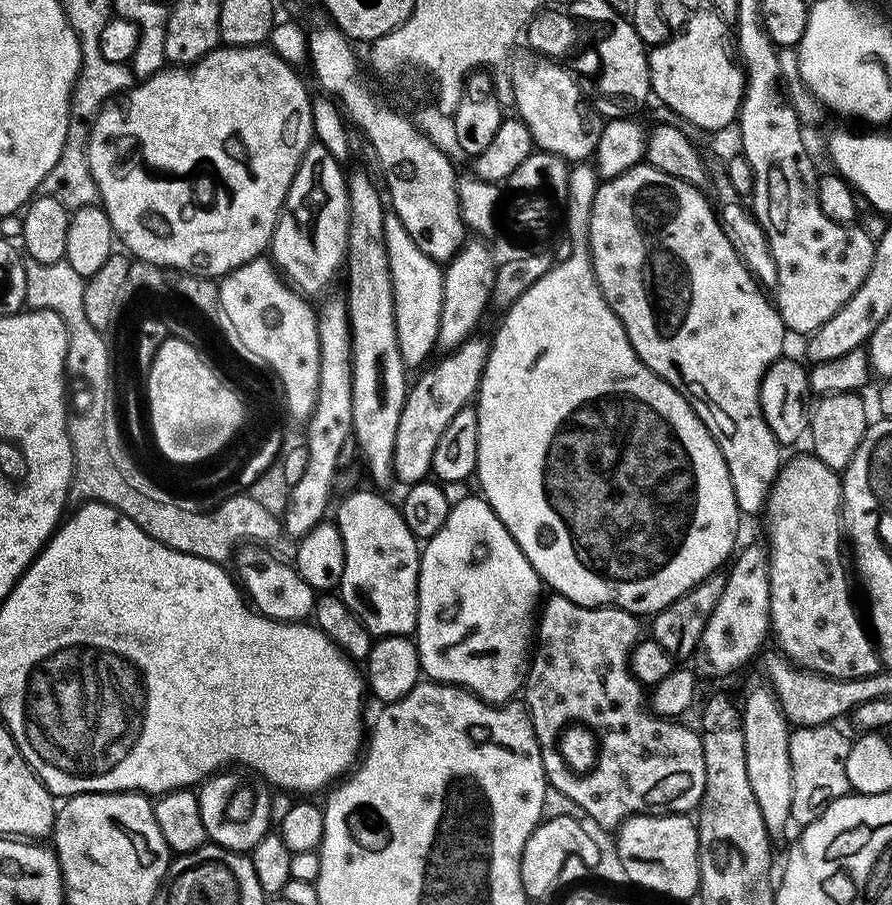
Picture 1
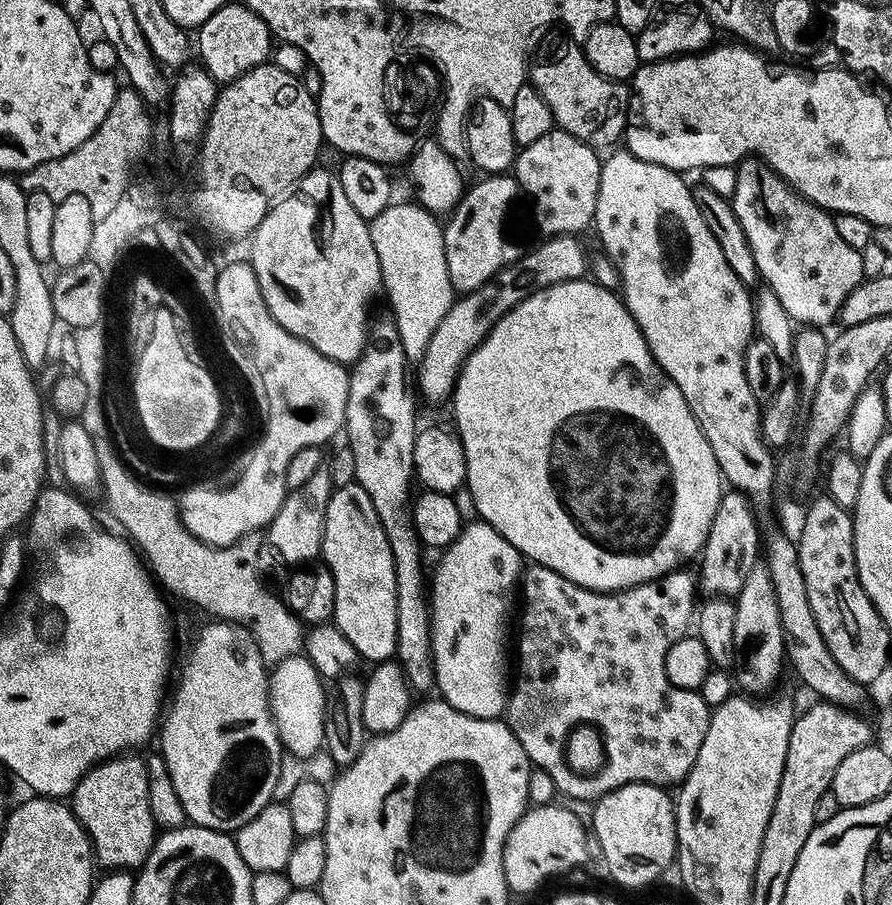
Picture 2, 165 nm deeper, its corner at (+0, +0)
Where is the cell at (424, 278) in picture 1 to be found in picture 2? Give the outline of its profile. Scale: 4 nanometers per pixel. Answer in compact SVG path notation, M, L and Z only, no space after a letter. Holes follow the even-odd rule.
M398 200L369 221L369 230L380 263L382 292L388 295L392 307L395 339L400 341L409 361L418 362L426 354L438 322L446 318L454 299L450 270L446 270L443 227L437 217L419 204Z

